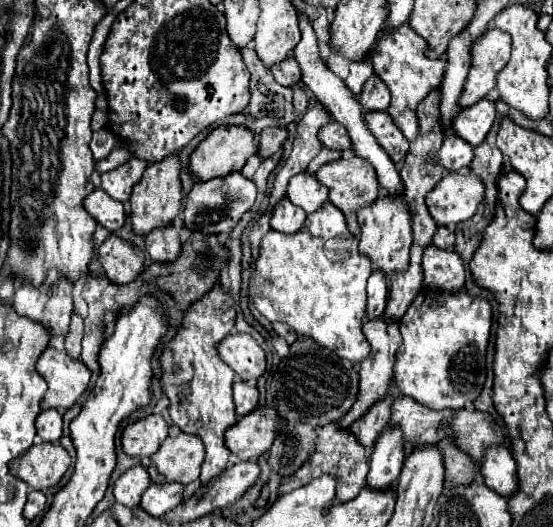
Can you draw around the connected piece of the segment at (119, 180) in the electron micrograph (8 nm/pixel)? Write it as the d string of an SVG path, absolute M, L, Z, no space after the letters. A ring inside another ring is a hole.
M132 158L125 165L107 171L101 175L101 189L107 191L113 199L117 201L129 201L131 197L131 189L137 184L148 163L138 158Z

